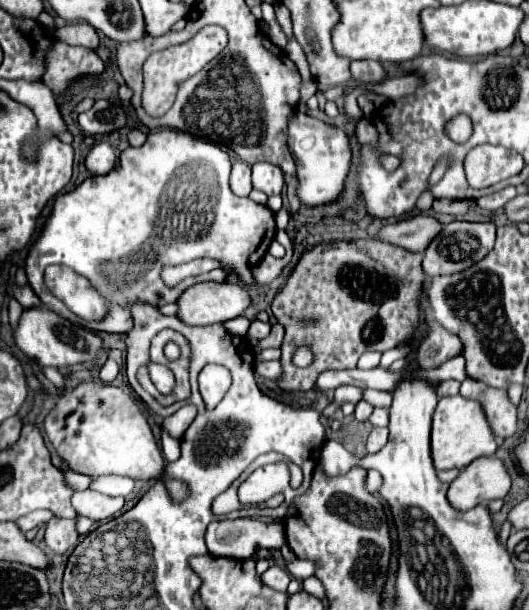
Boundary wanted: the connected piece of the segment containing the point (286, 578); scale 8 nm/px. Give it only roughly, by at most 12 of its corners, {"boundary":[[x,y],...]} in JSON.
{"boundary":[[270,566],[260,578],[268,588],[286,592],[290,574]]}

